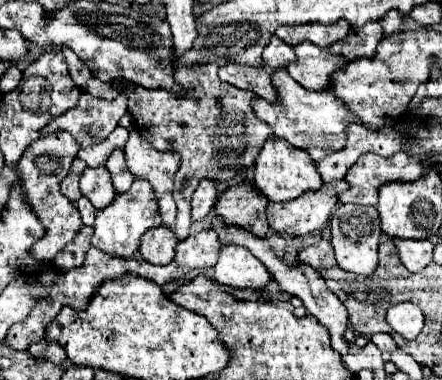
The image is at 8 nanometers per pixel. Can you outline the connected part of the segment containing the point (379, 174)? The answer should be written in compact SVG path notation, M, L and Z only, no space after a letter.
M404 151L392 157L366 153L364 161L358 161L348 169L346 181L352 189L352 195L348 195L348 199L340 199L340 203L376 205L378 187L382 183L420 179L426 173L426 167L422 165L424 159L424 155L408 155Z

